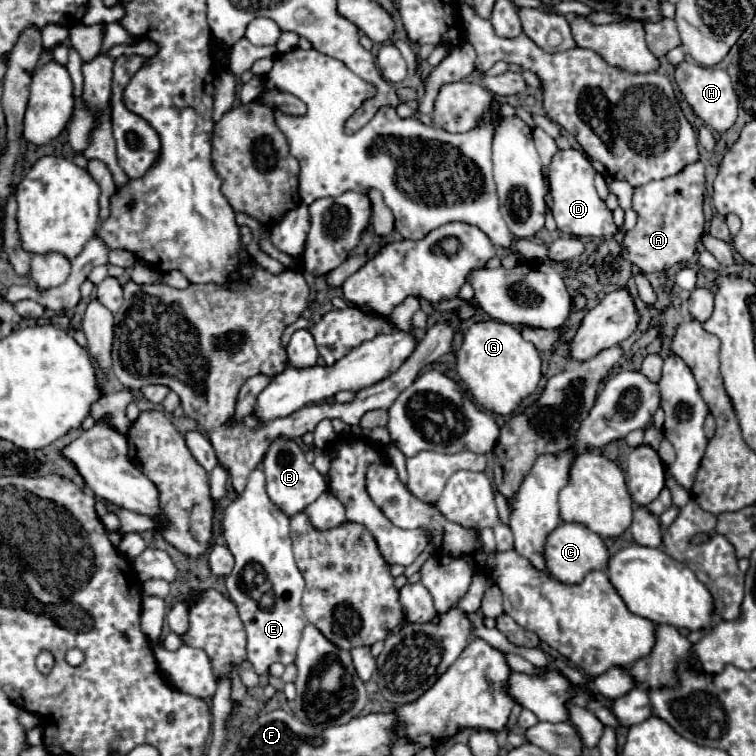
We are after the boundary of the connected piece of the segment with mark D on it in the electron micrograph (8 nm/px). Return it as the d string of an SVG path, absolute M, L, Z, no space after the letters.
M567 149L567 151L557 151L553 155L549 167L549 179L551 179L551 197L553 197L553 217L561 233L573 237L603 237L603 235L615 235L619 231L617 225L613 223L611 211L595 191L593 185L595 173L597 171L593 169L591 161L585 157L583 151Z

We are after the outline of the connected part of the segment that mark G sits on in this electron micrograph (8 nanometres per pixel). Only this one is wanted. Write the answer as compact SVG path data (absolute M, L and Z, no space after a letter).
M477 321L465 335L457 351L457 375L471 397L495 415L513 415L523 399L533 395L541 381L541 359L533 343L525 341L519 329L499 321Z

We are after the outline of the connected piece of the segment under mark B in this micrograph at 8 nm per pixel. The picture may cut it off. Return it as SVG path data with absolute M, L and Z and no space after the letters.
M277 437L269 445L263 459L263 471L267 477L267 495L285 515L301 513L309 503L313 503L327 489L325 479L319 475L319 471L311 463L305 461L303 449L293 439Z

